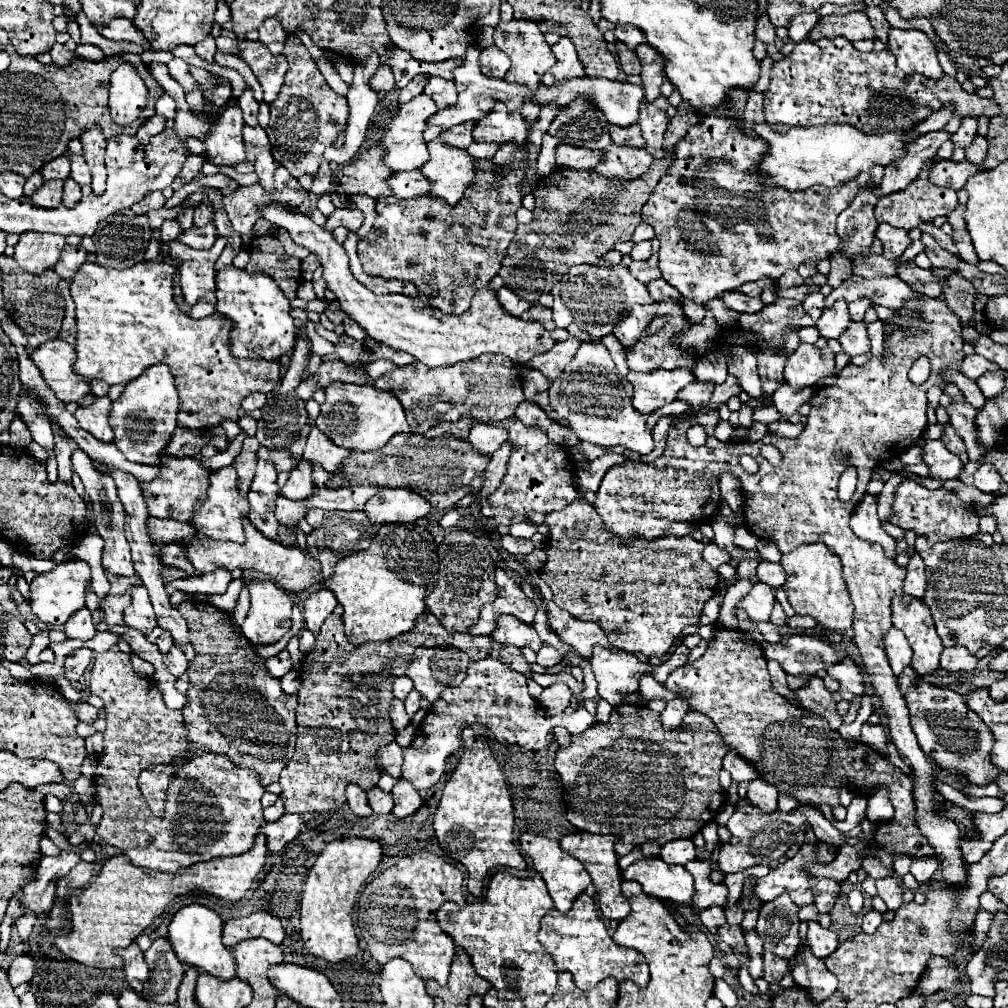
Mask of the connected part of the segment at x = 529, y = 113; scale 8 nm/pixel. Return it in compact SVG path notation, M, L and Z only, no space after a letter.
M527 102L523 108L521 108L521 114L523 114L523 118L527 120L527 126L531 128L533 126L533 122L537 120L537 116L539 116L539 104L531 104L531 102Z

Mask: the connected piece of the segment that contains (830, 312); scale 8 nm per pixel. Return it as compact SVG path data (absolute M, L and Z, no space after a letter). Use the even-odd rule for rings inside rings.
M837 300L831 308L823 310L817 322L817 328L823 338L839 338L839 334L843 332L843 328L847 328L849 322L851 322L851 316L847 310L847 302Z

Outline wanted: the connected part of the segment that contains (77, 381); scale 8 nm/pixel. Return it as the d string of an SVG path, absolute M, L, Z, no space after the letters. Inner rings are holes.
M59 337L41 344L31 352L31 360L41 370L43 380L65 404L77 402L91 392L85 380L81 376L75 376L73 372L76 358L74 347Z

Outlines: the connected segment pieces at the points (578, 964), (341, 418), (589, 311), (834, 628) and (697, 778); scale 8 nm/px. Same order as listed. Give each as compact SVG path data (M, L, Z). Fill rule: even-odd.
M581 894L573 902L569 914L561 914L555 908L547 912L547 916L541 920L541 930L537 938L543 944L545 952L553 958L557 970L571 972L575 986L581 990L591 990L609 976L617 982L631 980L641 988L649 984L649 968L643 960L643 954L631 948L621 948L613 942L613 938L607 934L603 920L597 914L595 900L587 894Z
M333 382L325 388L325 402L321 404L321 414L315 424L337 446L361 452L381 448L389 442L391 436L411 430L405 420L405 412L395 396L389 392L379 392L373 386L357 386L345 382Z
M587 266L587 274L561 280L553 288L553 320L557 328L567 328L569 324L579 324L581 330L595 338L611 334L613 326L623 320L631 306L653 304L647 286L639 282L631 272L619 272L617 266Z
M813 542L799 546L791 550L789 554L781 556L781 564L787 572L785 592L789 598L789 604L797 614L813 616L821 628L827 628L831 632L845 632L853 624L853 604L843 580L841 572L841 560L829 552L823 542Z
M621 704L611 710L611 720L607 724L599 724L597 728L599 730L589 728L587 736L585 732L573 734L571 748L559 748L555 752L555 772L563 782L567 820L575 828L591 834L617 836L619 842L615 844L615 852L623 856L623 850L641 846L647 840L665 844L677 838L693 838L693 834L701 832L707 822L715 820L717 812L725 804L719 772L727 746L723 746L717 728L707 716L689 710L679 730L663 730L657 712L649 710L647 706Z

